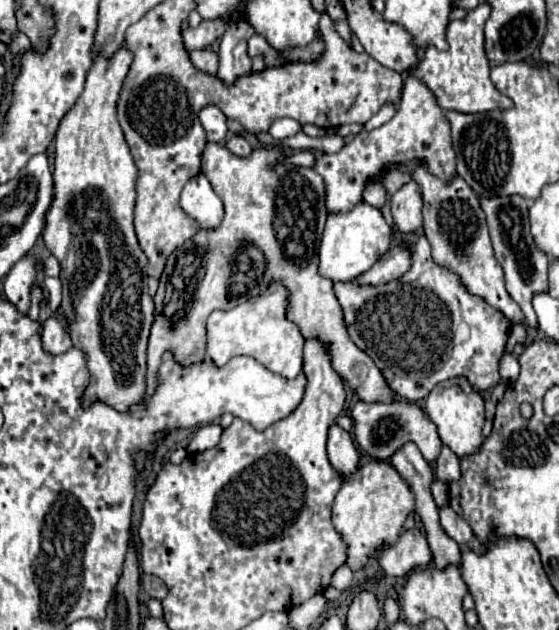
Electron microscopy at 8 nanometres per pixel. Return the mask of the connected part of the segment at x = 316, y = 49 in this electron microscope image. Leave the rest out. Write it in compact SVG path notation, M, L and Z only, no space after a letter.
M316 36L310 44L306 44L306 46L290 46L290 48L286 48L286 50L282 50L280 54L290 62L294 62L294 60L314 60L314 58L318 58L320 54L322 54L322 50L324 50L324 44L322 44L322 40Z

